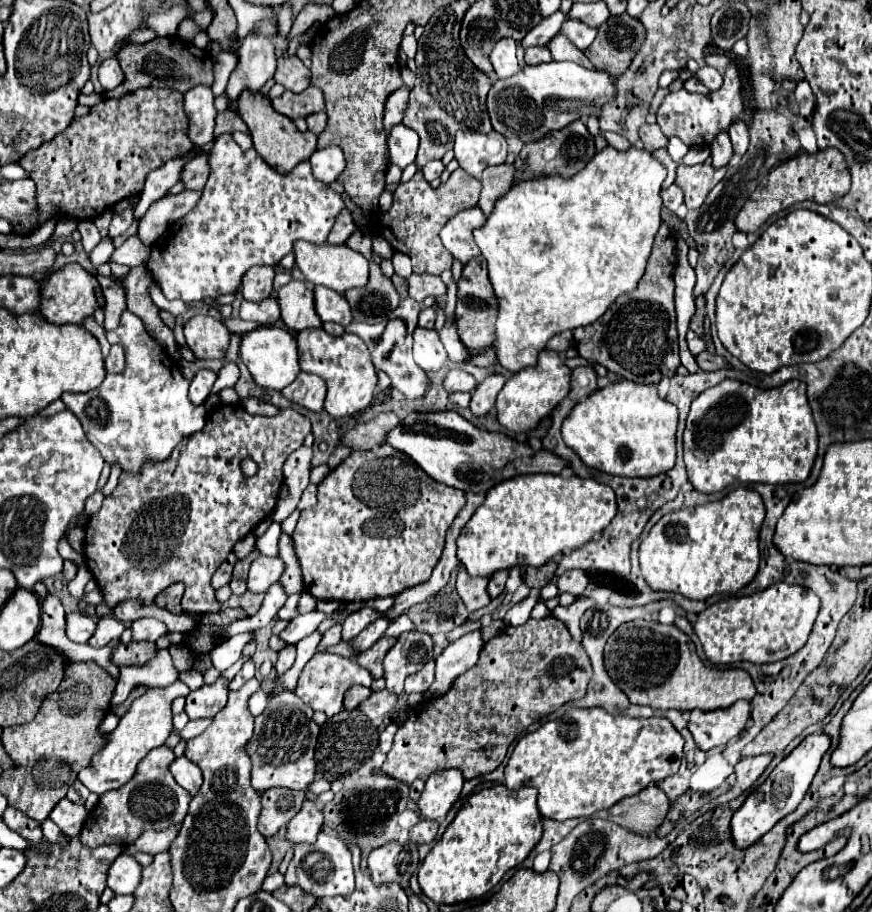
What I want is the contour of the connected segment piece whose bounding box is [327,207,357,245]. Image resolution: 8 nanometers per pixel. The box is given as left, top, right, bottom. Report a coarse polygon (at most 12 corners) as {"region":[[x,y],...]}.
{"region":[[345,207],[337,215],[327,243],[341,245],[357,225]]}

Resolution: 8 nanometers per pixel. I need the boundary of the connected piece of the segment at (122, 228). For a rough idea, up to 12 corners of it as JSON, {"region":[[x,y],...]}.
{"region":[[133,211],[113,215],[109,237],[123,235],[133,223]]}

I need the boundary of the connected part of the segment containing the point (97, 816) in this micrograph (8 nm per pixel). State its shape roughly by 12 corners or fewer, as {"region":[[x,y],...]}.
{"region":[[167,745],[99,797],[81,829],[87,847],[127,847],[147,829],[181,825],[191,795]]}

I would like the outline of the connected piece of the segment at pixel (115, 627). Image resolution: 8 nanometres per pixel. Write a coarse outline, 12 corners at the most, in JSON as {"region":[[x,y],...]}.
{"region":[[115,617],[97,621],[89,639],[91,647],[105,647],[125,631]]}

